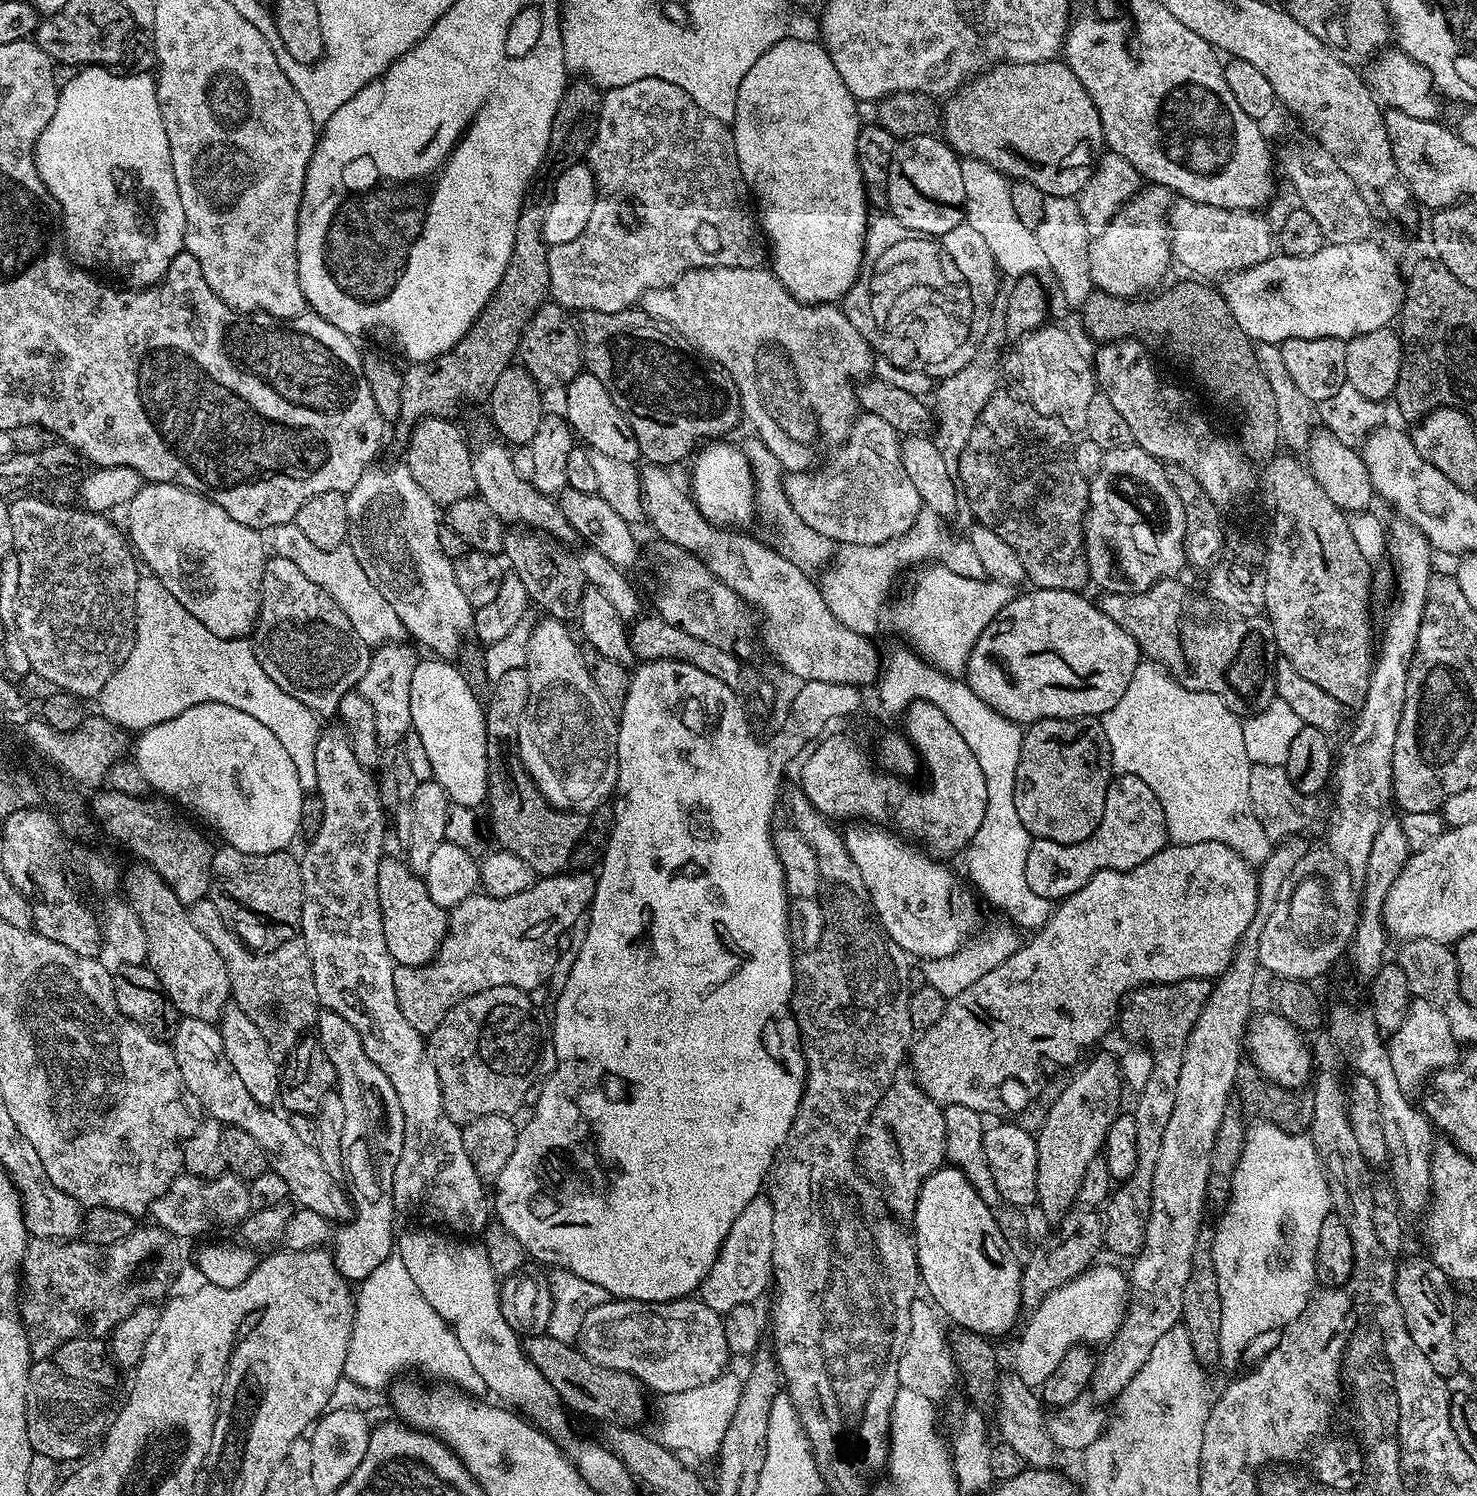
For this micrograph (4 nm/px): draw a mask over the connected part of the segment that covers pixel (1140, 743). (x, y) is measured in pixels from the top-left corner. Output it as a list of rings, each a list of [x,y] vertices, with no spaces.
[[[1142,662],[1134,670],[1134,678],[1130,678],[1130,686],[1126,688],[1126,694],[1118,700],[1118,706],[1114,706],[1110,711],[1104,713],[1102,717],[1104,733],[1108,739],[1108,751],[1112,758],[1112,767],[1117,773],[1134,778],[1142,778],[1154,794],[1158,794],[1158,802],[1162,802],[1162,810],[1166,814],[1166,826],[1168,827],[1168,838],[1173,844],[1197,844],[1198,842],[1222,842],[1226,846],[1233,848],[1242,858],[1246,858],[1249,864],[1259,866],[1264,863],[1265,858],[1273,850],[1274,842],[1262,830],[1262,822],[1258,822],[1258,814],[1254,814],[1254,806],[1250,802],[1250,774],[1252,773],[1252,759],[1246,754],[1246,742],[1242,739],[1244,725],[1241,717],[1235,716],[1214,694],[1205,692],[1191,692],[1186,686],[1182,686],[1173,676],[1168,675],[1165,669],[1158,664]]]

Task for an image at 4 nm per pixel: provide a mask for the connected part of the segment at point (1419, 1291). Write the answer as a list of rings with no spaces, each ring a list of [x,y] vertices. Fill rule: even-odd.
[[[1427,1255],[1401,1259],[1396,1266],[1394,1290],[1398,1294],[1398,1306],[1406,1318],[1406,1330],[1414,1338],[1414,1346],[1426,1354],[1426,1362],[1445,1378],[1460,1372],[1458,1353],[1454,1346],[1454,1322],[1456,1321],[1457,1293],[1452,1293],[1450,1278]]]

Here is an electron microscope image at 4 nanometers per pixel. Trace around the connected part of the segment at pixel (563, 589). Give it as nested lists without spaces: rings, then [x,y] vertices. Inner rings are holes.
[[[523,526],[513,527],[505,531],[503,559],[510,569],[511,575],[517,576],[522,581],[522,586],[526,586],[526,594],[533,605],[536,604],[551,619],[572,622],[580,615],[582,606],[582,594],[586,587],[586,581],[582,574],[582,566],[578,566],[576,556],[568,553],[569,549],[565,545]]]

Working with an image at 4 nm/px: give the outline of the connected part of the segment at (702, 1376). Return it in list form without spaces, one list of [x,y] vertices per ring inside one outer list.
[[[610,1298],[602,1306],[594,1306],[582,1322],[578,1337],[580,1353],[590,1358],[592,1364],[606,1366],[610,1370],[625,1372],[640,1381],[645,1389],[652,1388],[659,1394],[694,1390],[714,1378],[725,1375],[724,1368],[730,1360],[726,1333],[721,1313],[710,1310],[699,1298],[667,1300],[666,1302],[642,1302],[641,1300],[617,1300]]]

